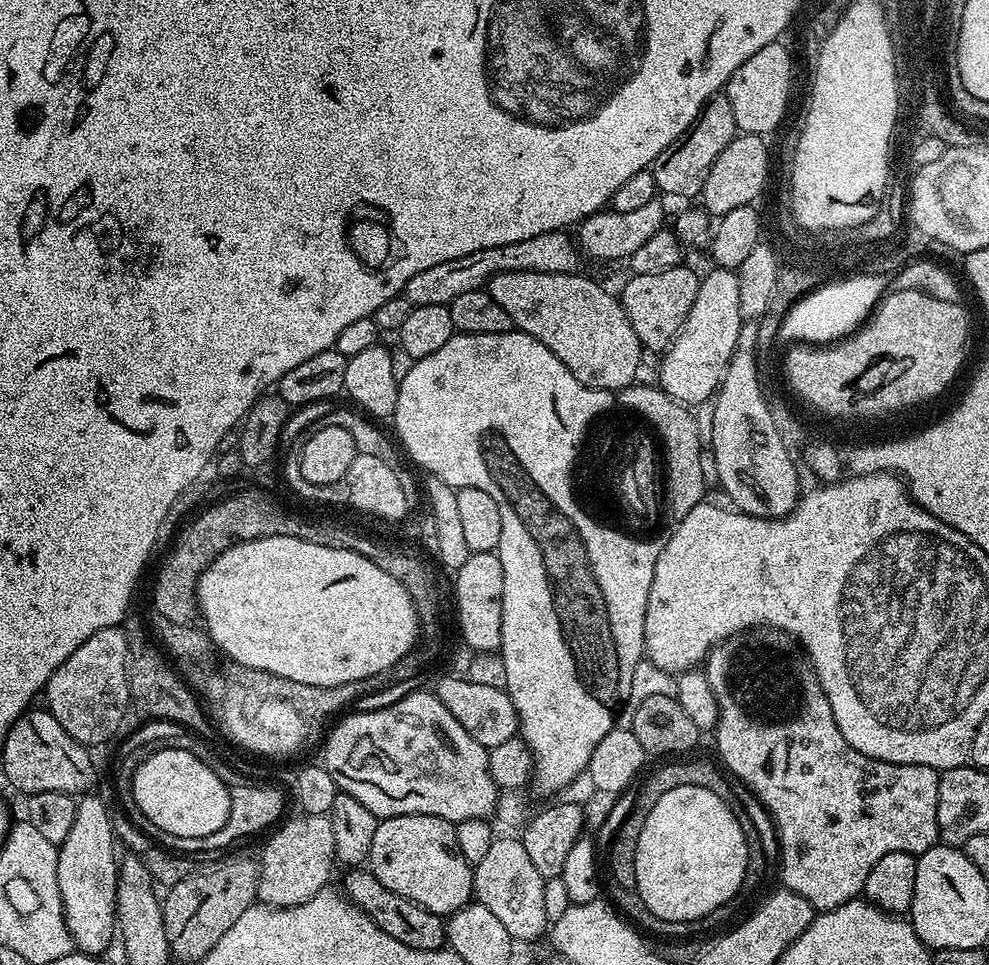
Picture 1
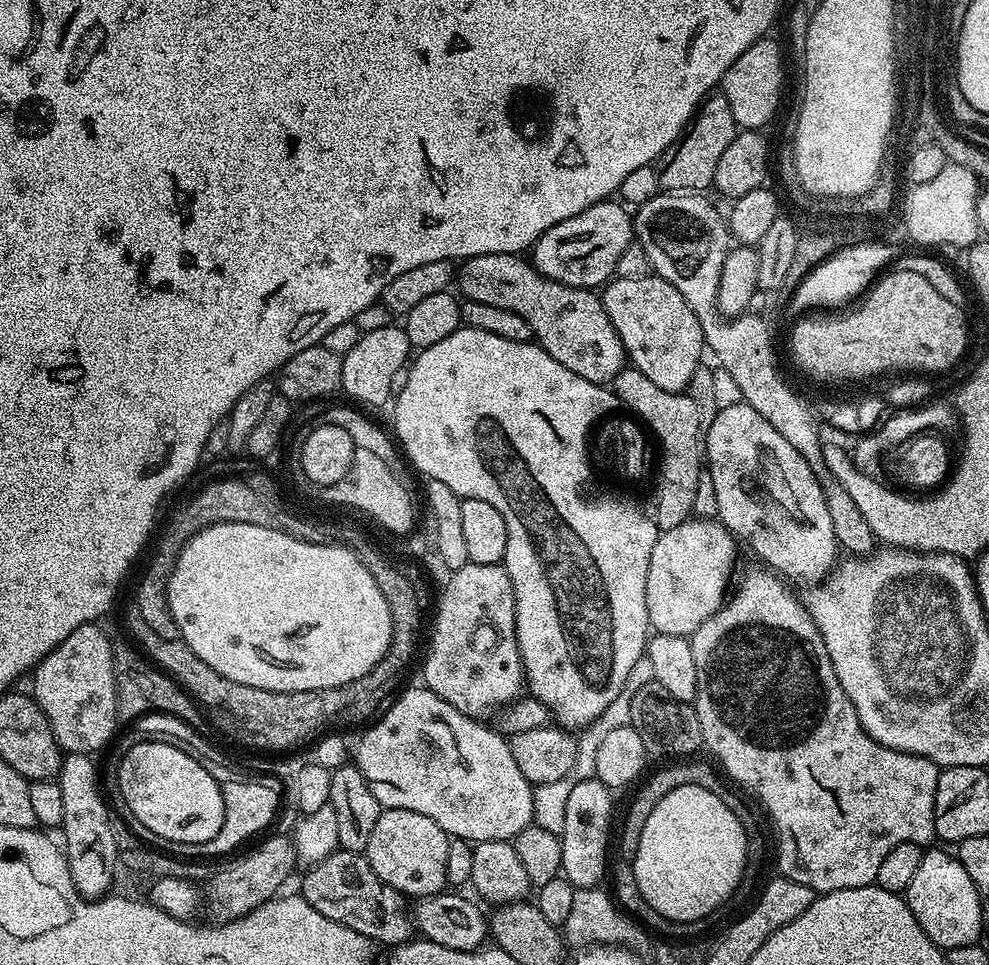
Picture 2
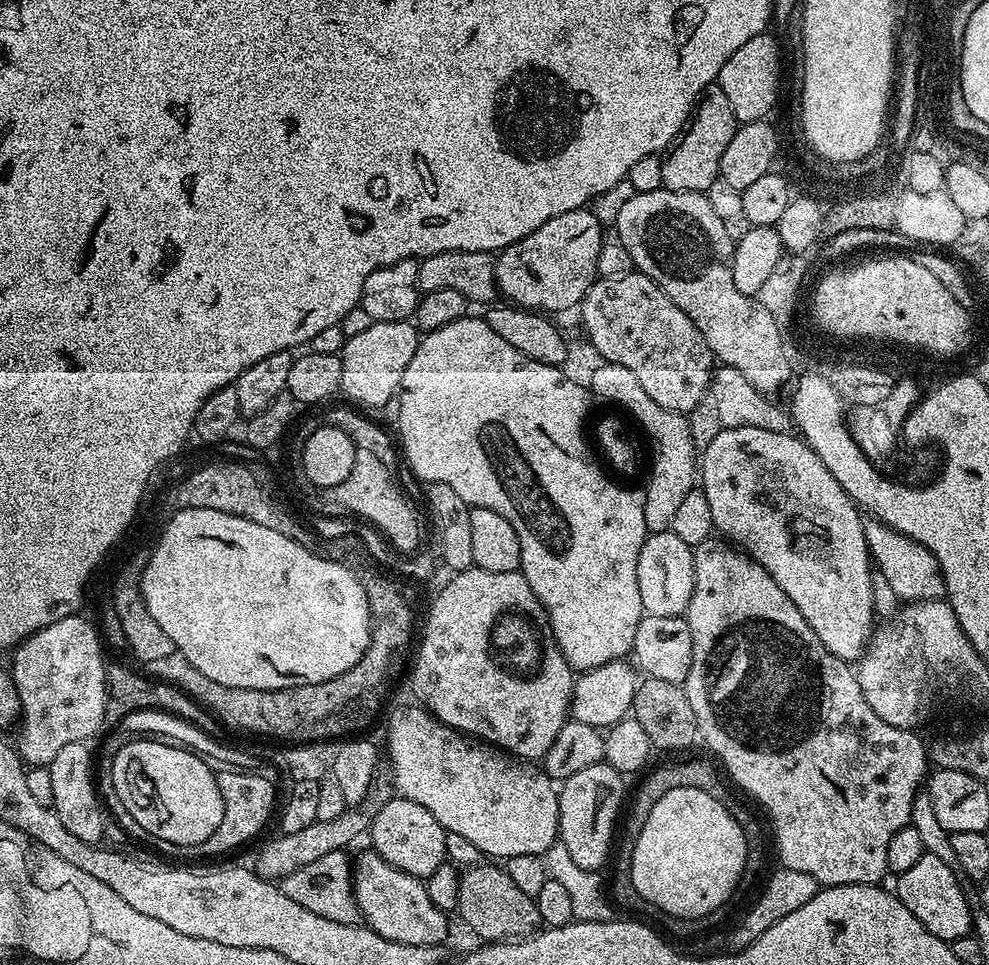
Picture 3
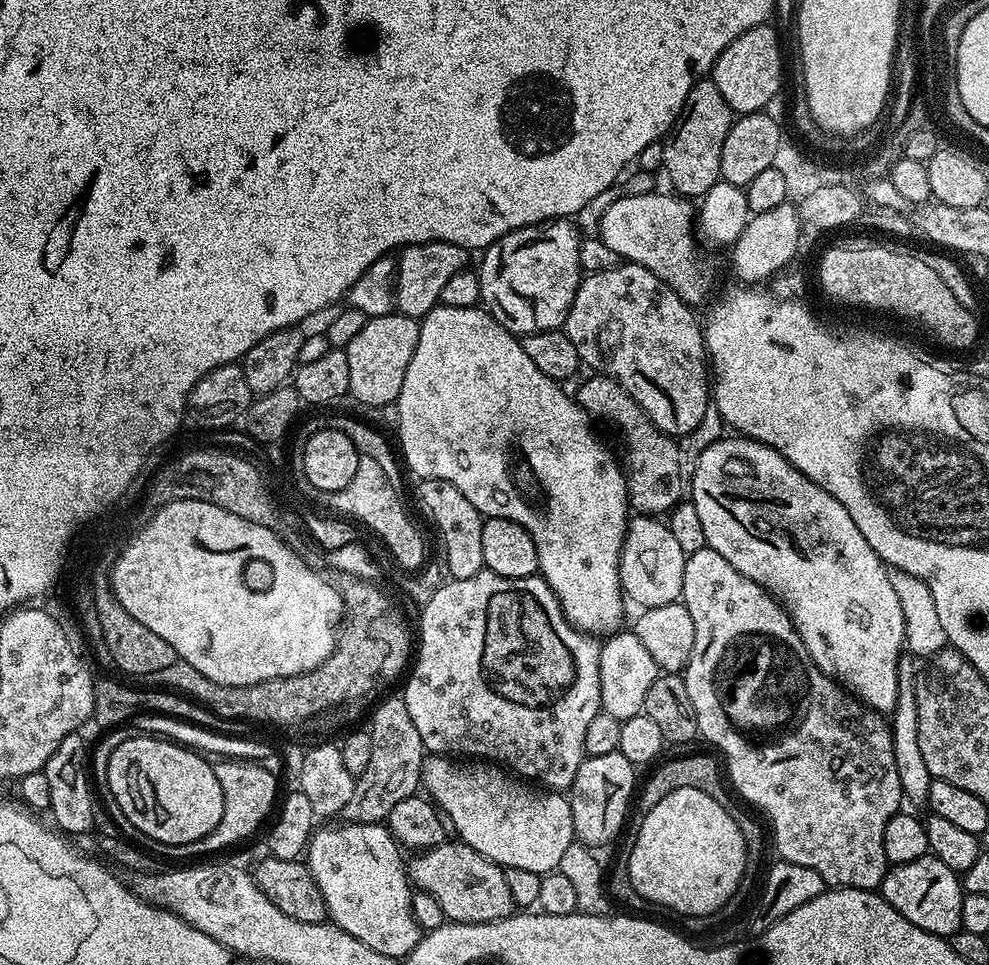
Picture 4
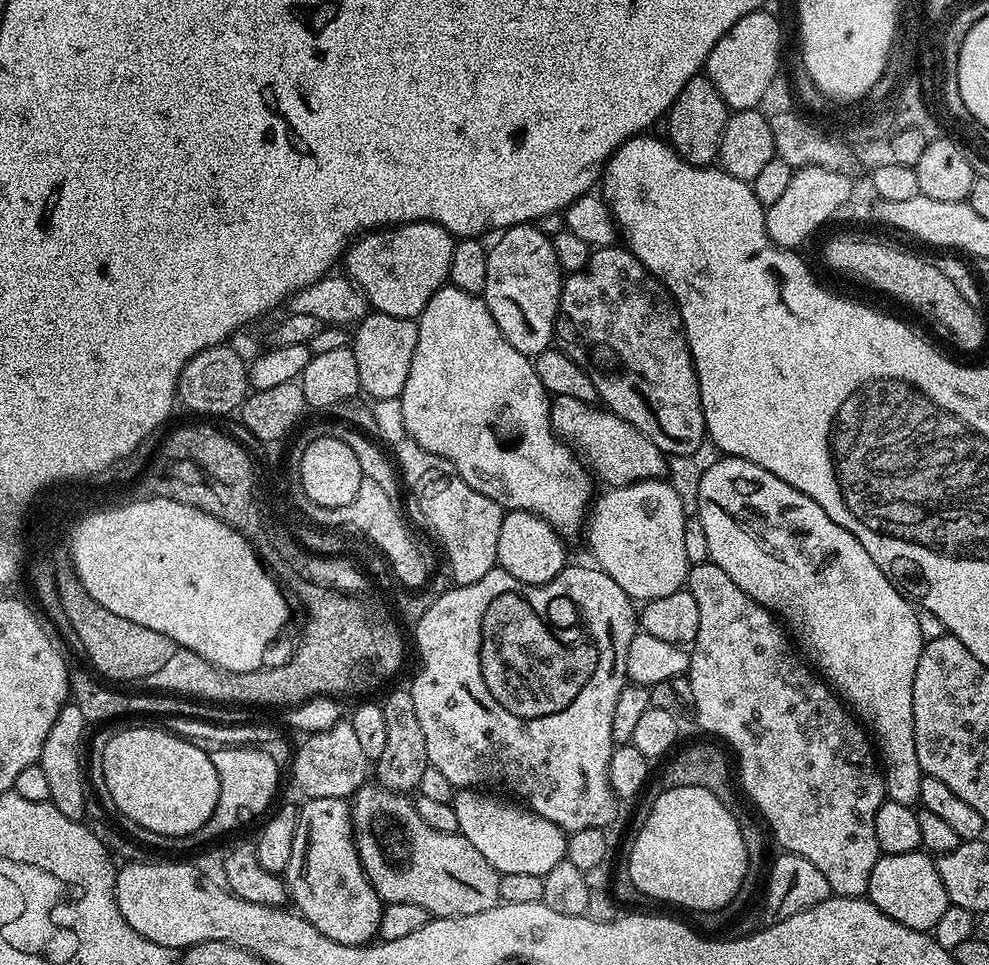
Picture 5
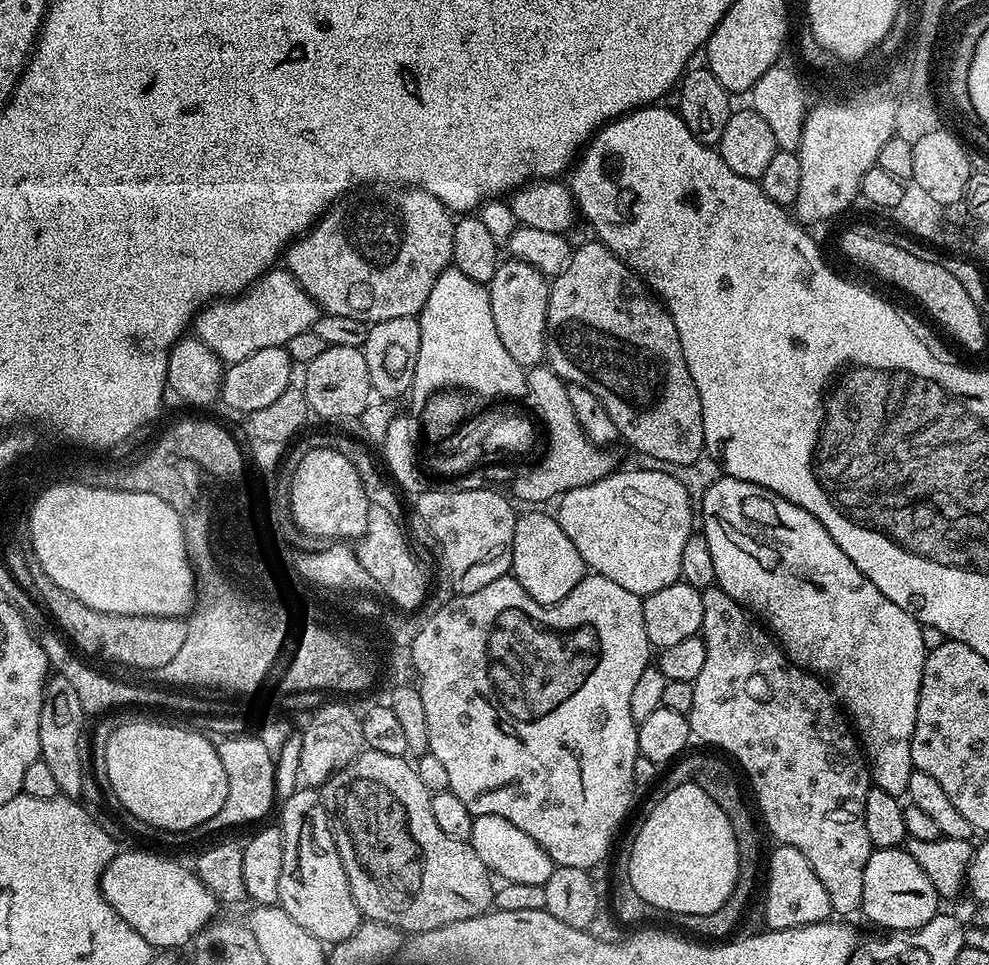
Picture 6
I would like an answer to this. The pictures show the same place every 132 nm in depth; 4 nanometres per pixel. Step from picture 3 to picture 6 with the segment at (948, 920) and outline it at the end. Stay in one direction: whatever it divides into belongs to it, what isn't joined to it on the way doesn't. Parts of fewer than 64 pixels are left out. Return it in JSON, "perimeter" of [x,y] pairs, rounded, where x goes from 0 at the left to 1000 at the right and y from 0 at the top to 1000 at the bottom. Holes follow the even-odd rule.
{"perimeter":[[[913,878],[882,882],[880,893],[876,893],[876,906],[872,909],[870,945],[877,956],[899,966],[924,967],[944,951],[951,937],[952,931],[944,922],[944,914],[940,914],[936,902],[932,902]]]}

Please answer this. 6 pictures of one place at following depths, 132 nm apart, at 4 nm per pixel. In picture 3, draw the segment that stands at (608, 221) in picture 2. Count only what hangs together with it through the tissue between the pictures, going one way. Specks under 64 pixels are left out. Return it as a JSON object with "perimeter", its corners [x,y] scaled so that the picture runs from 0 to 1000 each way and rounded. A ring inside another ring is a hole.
{"perimeter":[[[589,215],[564,222],[556,230],[548,230],[532,247],[506,258],[501,266],[502,293],[521,318],[562,325],[558,323],[581,320],[589,311],[593,301],[605,289],[605,263],[613,251],[606,226],[595,219]]]}

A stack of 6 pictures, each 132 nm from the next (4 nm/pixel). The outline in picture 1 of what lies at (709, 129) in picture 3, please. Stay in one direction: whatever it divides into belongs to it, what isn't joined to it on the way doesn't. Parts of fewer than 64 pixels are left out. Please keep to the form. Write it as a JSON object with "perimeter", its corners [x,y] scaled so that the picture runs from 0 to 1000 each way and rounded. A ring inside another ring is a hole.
{"perimeter":[[[726,94],[712,107],[707,122],[698,130],[691,139],[659,170],[659,179],[663,185],[664,196],[668,200],[676,199],[679,203],[704,203],[707,204],[712,197],[714,180],[718,180],[718,172],[722,172],[722,164],[738,151],[738,147],[746,139],[742,126],[742,110],[738,110],[738,102],[731,94]]]}

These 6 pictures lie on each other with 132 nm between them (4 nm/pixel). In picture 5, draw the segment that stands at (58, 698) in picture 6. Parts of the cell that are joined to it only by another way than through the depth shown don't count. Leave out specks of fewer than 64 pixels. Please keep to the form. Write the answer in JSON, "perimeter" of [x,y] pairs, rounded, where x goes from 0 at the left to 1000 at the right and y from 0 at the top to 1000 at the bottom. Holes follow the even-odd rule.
{"perimeter":[[[65,730],[55,752],[51,752],[47,773],[42,773],[42,781],[38,789],[49,807],[51,832],[59,839],[63,839],[63,844],[67,844],[67,848],[72,850],[86,849],[85,840],[89,837],[89,825],[91,829],[91,821],[87,816],[87,788],[84,782],[81,784],[81,778],[84,780],[87,775],[85,758],[90,758],[90,754],[88,744],[83,740],[83,736],[79,736],[77,730]]]}

